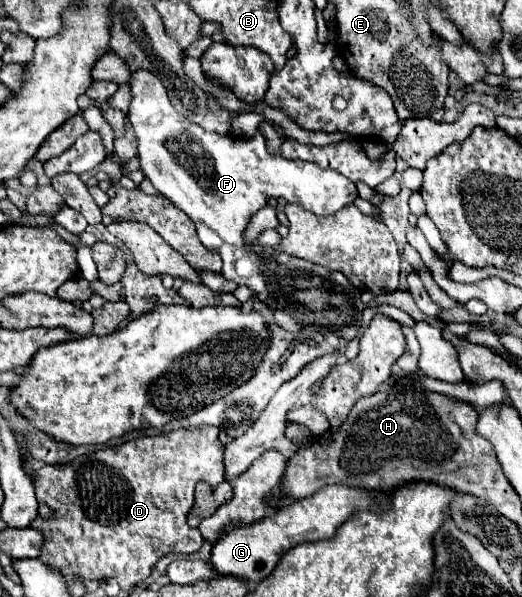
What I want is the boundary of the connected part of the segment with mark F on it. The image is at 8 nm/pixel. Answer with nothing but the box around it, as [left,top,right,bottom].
[129,70,365,340]

